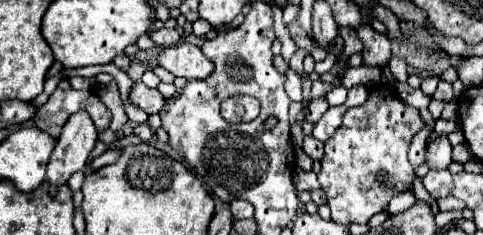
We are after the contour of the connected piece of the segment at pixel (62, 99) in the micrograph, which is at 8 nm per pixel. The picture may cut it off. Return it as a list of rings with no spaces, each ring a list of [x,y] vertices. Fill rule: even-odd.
[[[63,79],[59,89],[49,97],[49,101],[39,109],[39,113],[51,113],[49,115],[37,115],[29,125],[35,125],[39,129],[45,129],[51,133],[51,127],[63,127],[65,119],[73,115],[75,111],[89,111],[95,127],[99,131],[107,129],[111,123],[111,113],[103,105],[103,101],[93,91],[75,91],[67,85],[69,81]],[[57,119],[57,121],[55,121]]]

